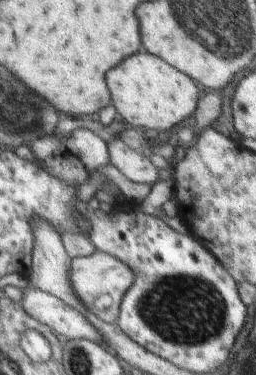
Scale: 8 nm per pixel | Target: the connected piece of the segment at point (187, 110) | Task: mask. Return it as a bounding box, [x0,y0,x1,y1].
[104,49,199,134]

